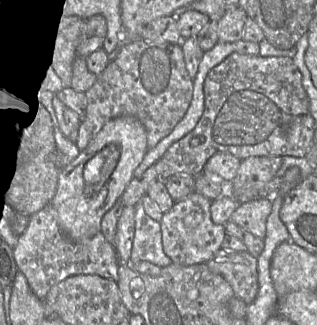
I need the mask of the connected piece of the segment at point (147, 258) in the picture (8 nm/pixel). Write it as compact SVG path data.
M140 200L135 205L135 236L130 264L143 261L161 268L173 263L163 250L161 224L145 213Z

